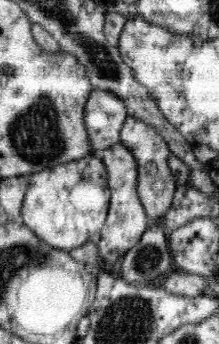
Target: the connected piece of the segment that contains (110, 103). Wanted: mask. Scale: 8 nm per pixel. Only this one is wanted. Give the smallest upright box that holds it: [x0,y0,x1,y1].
[83,89,128,155]

